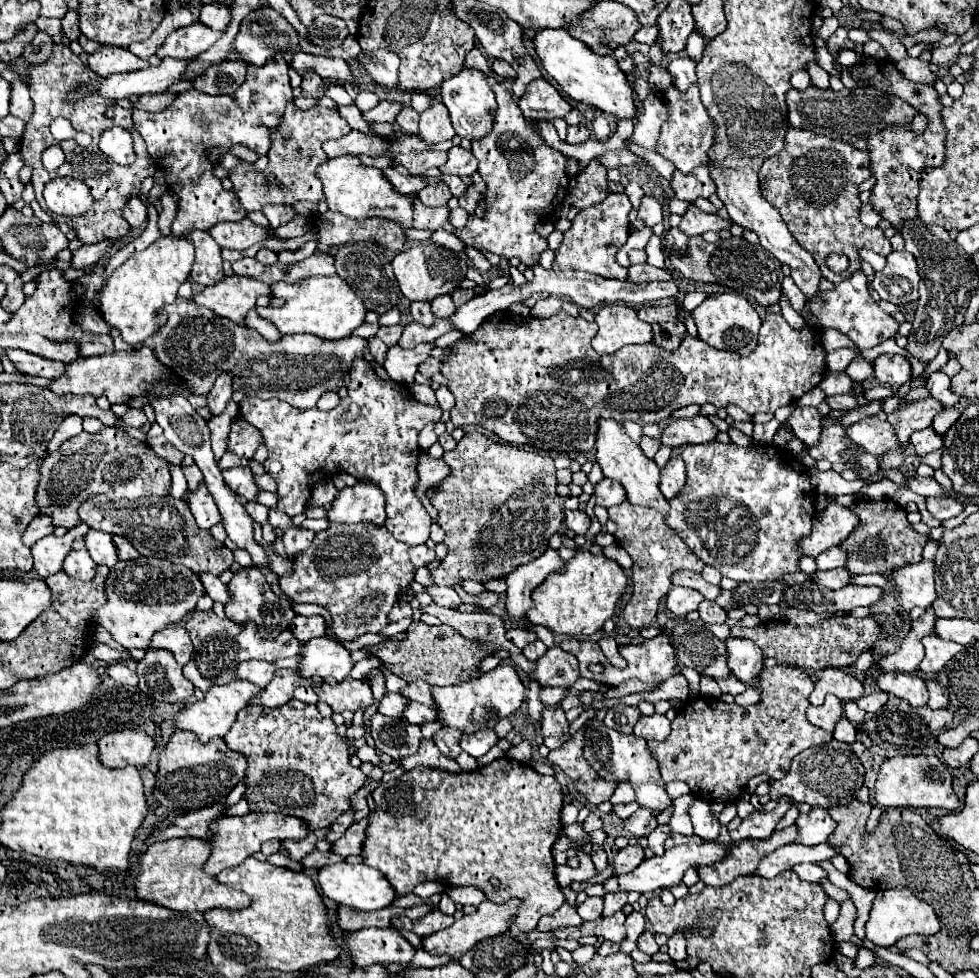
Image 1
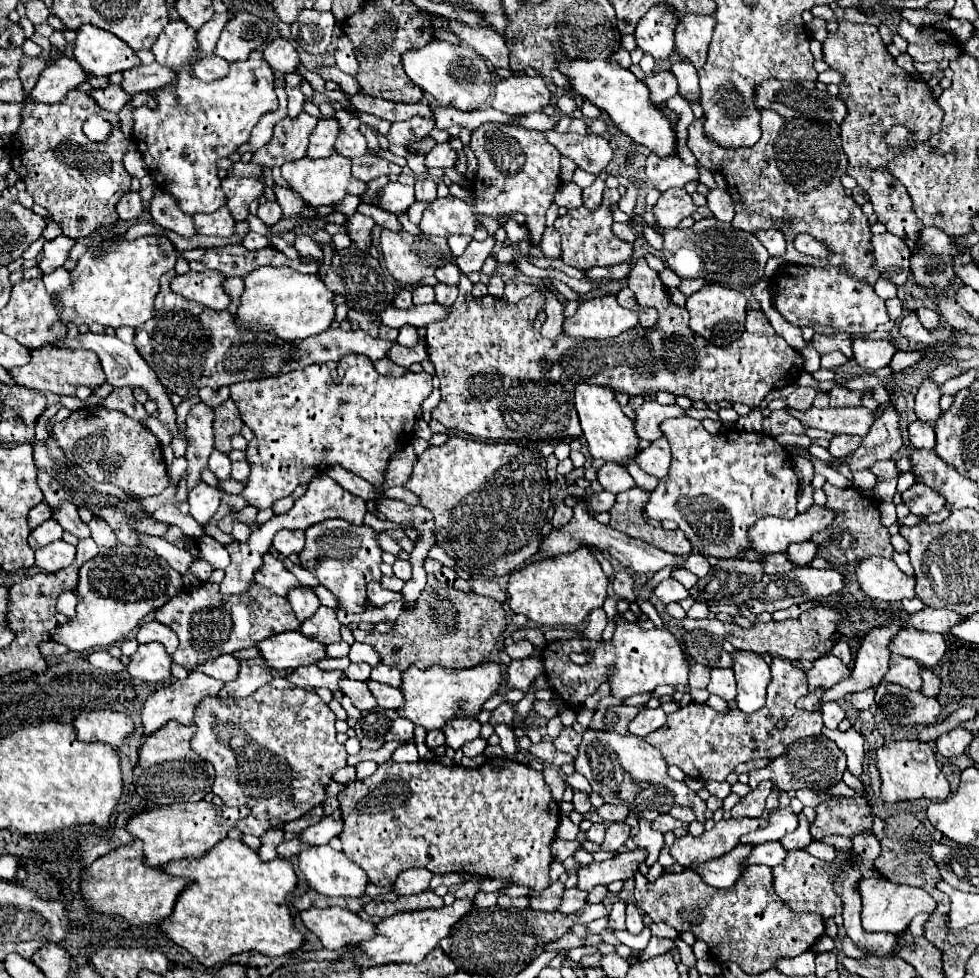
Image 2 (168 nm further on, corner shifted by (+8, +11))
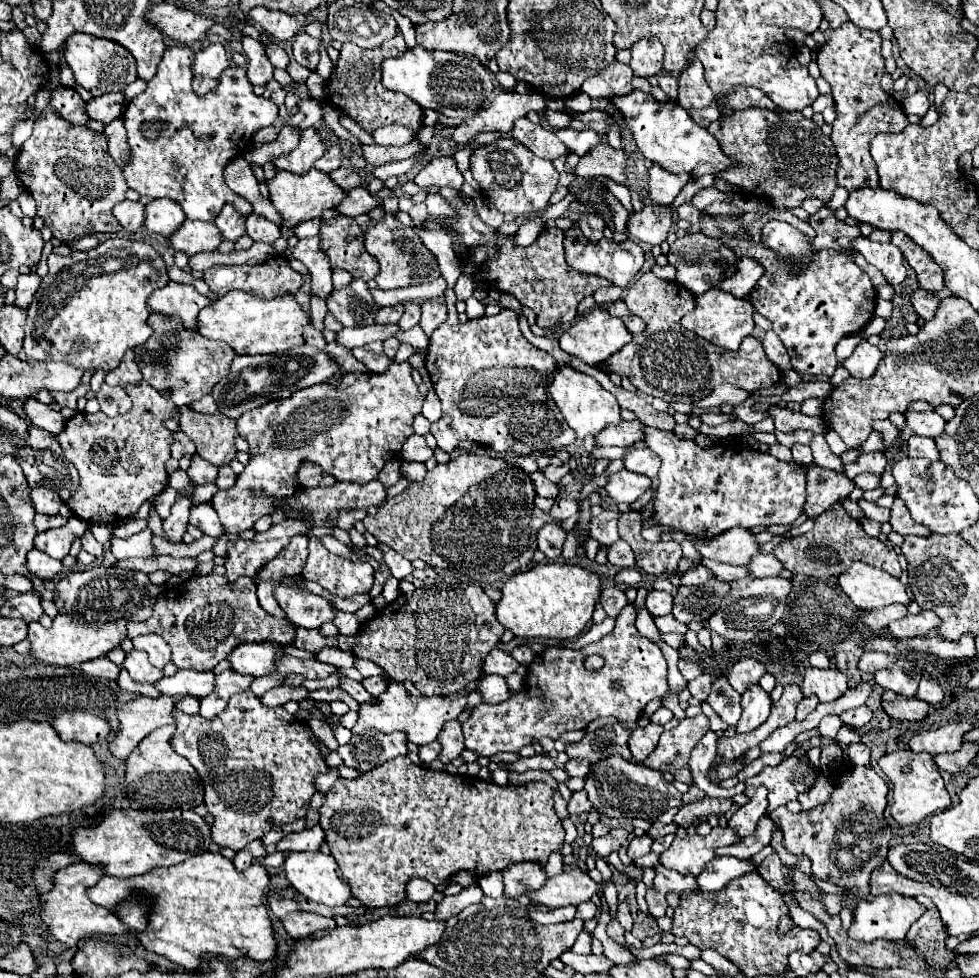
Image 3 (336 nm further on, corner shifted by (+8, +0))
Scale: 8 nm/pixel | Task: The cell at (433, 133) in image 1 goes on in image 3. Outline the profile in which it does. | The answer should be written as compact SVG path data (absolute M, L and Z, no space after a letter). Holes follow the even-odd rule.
M413 140L405 146L361 146L363 150L363 158L371 164L371 166L383 166L389 162L397 162L397 160L405 160L415 156L417 152L421 152L425 146L419 140Z

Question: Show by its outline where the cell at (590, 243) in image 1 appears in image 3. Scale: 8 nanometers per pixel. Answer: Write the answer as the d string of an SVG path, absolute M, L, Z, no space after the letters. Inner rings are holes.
M577 224L565 232L565 256L567 256L567 262L579 270L579 272L585 272L585 274L597 274L597 276L603 276L607 278L609 282L613 282L615 286L619 288L627 288L637 272L641 270L643 266L643 250L635 244L635 242L623 242L623 244L615 244L607 238L601 240L601 244L589 244L589 240L585 238L579 238L579 230L577 230Z

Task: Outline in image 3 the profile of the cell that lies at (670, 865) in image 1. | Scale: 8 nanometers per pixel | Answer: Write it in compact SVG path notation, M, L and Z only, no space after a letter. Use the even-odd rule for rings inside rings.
M565 870L547 882L539 890L527 892L527 898L537 906L547 908L563 908L563 906L577 906L587 902L595 896L595 890L605 884L595 884L585 872L581 870Z

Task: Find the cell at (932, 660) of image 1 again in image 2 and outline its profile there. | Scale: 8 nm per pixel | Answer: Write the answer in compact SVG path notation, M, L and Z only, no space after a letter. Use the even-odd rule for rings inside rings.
M905 625L905 629L893 639L891 653L915 659L921 667L935 667L945 655L947 643L941 633L925 633Z

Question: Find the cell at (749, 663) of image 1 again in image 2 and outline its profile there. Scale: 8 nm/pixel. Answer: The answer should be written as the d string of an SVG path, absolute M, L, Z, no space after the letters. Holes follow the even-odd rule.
M737 649L733 653L733 671L737 681L737 707L753 713L765 705L765 687L769 683L769 665L753 651Z

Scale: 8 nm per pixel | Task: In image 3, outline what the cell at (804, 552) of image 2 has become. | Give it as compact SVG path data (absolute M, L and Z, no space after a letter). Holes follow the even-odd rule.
M755 554L749 564L745 566L753 578L765 578L765 576L777 576L783 568L781 562L773 554Z

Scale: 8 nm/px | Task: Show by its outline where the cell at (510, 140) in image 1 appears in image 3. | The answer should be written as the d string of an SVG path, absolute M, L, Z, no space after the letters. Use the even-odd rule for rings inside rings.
M501 138L493 144L475 148L471 156L471 174L475 180L479 180L483 194L493 200L499 212L511 212L515 216L531 216L543 212L559 182L559 172L551 162L535 156L529 152L529 148L513 138Z

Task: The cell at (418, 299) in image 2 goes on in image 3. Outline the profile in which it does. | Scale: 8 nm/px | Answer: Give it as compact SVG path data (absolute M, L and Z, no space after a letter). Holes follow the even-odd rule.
M405 304L405 312L403 312L401 320L397 322L397 326L401 330L409 330L419 322L419 318L421 318L421 306L419 304Z

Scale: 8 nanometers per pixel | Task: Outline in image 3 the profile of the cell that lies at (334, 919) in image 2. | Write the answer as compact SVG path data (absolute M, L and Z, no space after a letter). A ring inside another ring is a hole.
M291 912L283 918L283 926L291 938L301 940L311 936L317 930L335 928L335 920L319 916L319 914L311 914L311 912Z

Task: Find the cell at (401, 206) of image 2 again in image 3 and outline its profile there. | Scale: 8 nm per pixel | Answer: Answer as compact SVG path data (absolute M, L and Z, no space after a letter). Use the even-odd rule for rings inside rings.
M357 186L345 192L345 198L341 200L341 204L337 204L335 210L343 216L355 218L359 214L367 214L375 206L379 206L379 202L363 186Z

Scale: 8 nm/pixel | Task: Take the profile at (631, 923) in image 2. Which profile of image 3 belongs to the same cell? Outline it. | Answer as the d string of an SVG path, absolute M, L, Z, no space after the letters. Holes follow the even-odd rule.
M619 902L615 918L619 920L619 924L621 924L625 930L631 930L631 926L633 926L633 920L631 920L631 914L629 914L629 904L627 904L627 902Z

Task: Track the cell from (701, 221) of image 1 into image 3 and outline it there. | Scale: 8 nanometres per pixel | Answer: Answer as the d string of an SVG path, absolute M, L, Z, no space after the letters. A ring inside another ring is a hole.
M643 206L627 218L627 234L645 244L663 244L673 226L673 214L669 206Z

